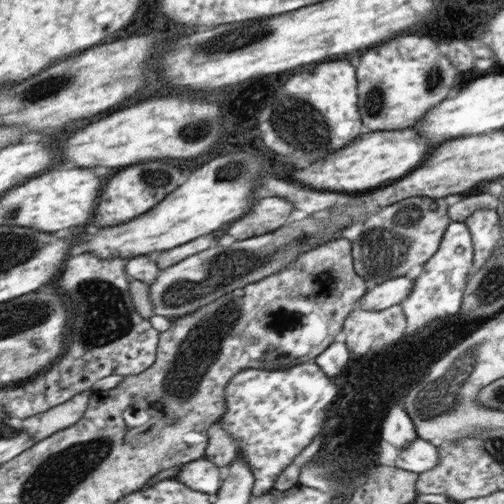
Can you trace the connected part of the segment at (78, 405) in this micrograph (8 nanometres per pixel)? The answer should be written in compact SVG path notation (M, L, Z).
M91 390L79 392L65 403L49 408L49 411L43 412L41 415L21 420L15 425L19 432L27 432L36 442L43 440L45 437L75 424L79 418L83 417L88 408L91 393L94 392Z

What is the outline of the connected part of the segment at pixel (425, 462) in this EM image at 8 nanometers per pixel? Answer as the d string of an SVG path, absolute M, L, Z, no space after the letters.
M413 440L403 451L397 451L395 467L421 475L431 470L438 462L438 451L434 442Z

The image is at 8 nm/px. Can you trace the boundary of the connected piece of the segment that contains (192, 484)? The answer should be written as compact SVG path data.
M204 458L196 459L186 463L179 473L172 477L174 480L185 483L187 487L204 492L212 498L219 490L221 480L219 480L219 470L216 464Z

